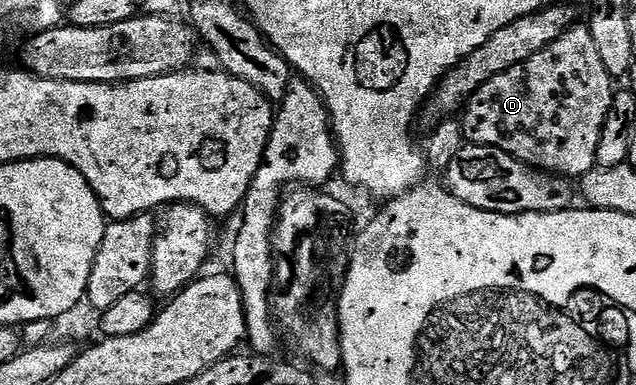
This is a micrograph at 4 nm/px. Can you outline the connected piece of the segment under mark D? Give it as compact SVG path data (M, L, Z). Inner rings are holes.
M577 23L562 35L558 35L558 39L554 39L554 43L550 43L550 47L542 47L542 51L538 51L538 55L530 55L530 59L525 65L510 67L510 71L502 71L498 75L494 75L494 79L490 79L486 83L482 83L482 87L478 87L478 91L468 98L462 109L464 140L470 145L485 145L494 147L498 151L506 151L506 155L518 159L533 169L554 173L569 179L579 179L586 176L591 169L597 168L598 139L602 139L602 127L606 123L608 112L612 106L614 96L612 85L614 85L614 78L608 74L602 58L598 55L598 46L594 43L594 35L590 35L587 24Z

